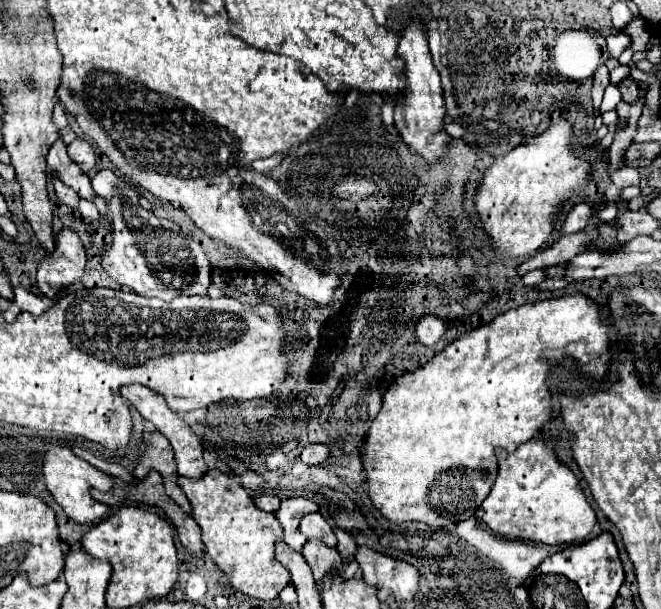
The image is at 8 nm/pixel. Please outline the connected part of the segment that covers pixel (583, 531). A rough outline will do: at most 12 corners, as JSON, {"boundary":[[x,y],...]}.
{"boundary":[[552,442],[496,450],[474,514],[500,536],[588,540],[596,512]]}

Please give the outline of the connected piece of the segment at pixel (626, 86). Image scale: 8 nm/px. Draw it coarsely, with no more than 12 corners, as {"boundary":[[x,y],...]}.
{"boundary":[[628,78],[620,84],[622,100],[636,102],[640,96],[638,86]]}

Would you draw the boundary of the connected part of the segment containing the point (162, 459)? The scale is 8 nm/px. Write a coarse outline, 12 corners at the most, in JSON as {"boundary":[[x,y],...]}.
{"boundary":[[144,432],[146,454],[134,476],[144,480],[150,470],[164,478],[166,494],[190,514],[180,490],[170,442]]}

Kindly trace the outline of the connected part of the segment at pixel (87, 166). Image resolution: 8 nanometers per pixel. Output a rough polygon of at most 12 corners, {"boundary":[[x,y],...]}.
{"boundary":[[76,138],[68,156],[82,172],[90,172],[96,152],[90,142]]}

